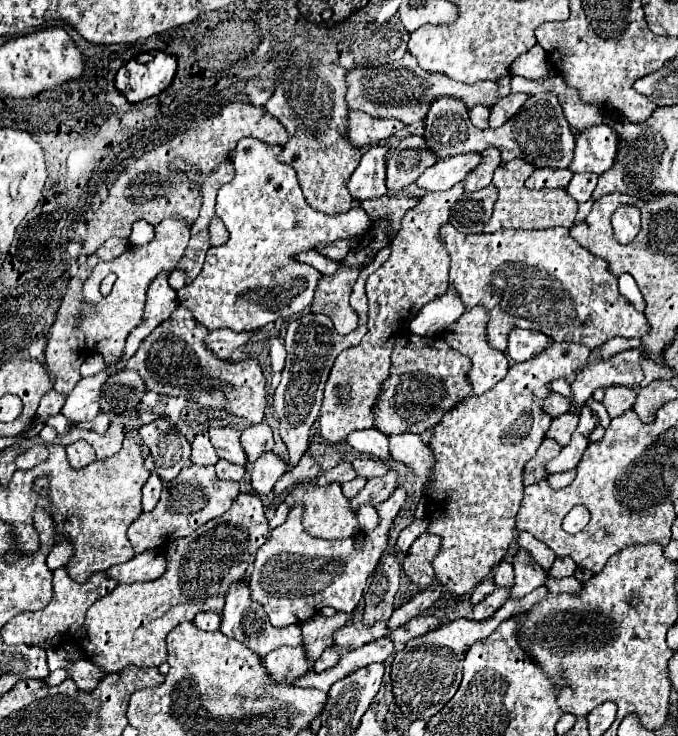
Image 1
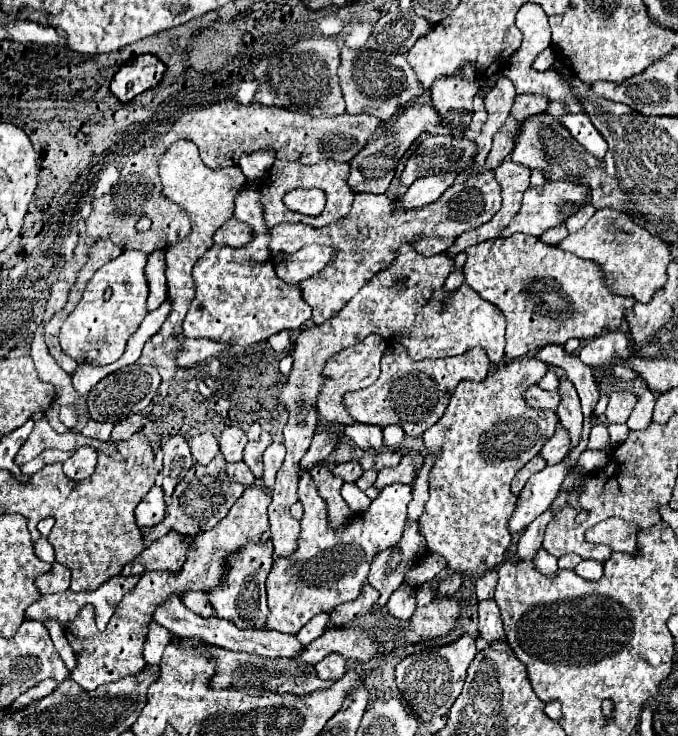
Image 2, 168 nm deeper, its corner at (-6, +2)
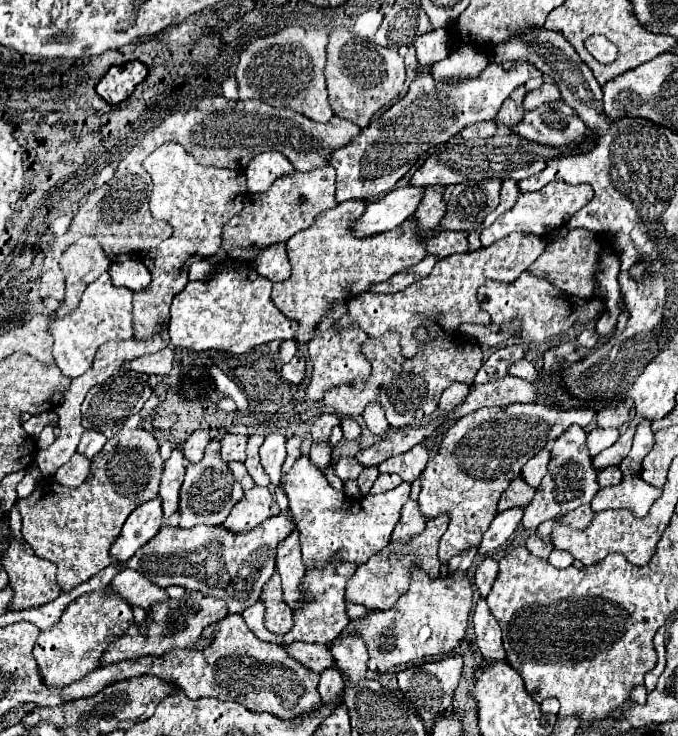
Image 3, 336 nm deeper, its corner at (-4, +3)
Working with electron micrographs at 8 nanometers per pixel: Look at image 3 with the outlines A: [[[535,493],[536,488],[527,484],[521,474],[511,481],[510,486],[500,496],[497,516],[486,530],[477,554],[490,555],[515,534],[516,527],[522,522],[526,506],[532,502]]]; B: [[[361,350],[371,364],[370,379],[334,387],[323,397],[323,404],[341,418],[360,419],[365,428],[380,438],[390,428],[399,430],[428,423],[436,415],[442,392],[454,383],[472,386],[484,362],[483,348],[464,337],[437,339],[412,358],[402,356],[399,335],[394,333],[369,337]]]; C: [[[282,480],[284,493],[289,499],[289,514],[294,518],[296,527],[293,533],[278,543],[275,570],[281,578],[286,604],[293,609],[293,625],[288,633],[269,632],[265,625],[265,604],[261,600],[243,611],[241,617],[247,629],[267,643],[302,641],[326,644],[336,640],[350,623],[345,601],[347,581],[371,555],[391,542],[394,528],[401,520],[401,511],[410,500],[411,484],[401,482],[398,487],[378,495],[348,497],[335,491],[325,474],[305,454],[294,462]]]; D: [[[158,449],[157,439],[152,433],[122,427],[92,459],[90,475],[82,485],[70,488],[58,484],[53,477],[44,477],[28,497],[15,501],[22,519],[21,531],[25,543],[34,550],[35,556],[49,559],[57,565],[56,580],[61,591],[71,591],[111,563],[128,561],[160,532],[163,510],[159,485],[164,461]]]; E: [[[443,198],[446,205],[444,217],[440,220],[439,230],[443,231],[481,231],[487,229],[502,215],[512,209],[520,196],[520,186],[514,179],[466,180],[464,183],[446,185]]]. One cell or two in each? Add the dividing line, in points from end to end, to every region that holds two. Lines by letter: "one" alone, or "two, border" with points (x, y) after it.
A: two, border (525, 506), (510, 507), (498, 512)
B: two, border (360, 418), (361, 412), (369, 404), (377, 403), (383, 409), (384, 416), (391, 427)
C: two, border (295, 529), (298, 532), (298, 547), (305, 570), (300, 581), (301, 599), (293, 610)
D: two, border (158, 496), (142, 502), (125, 519), (121, 531), (109, 546), (109, 554), (115, 561)
E: two, border (503, 180), (500, 185), (498, 204), (476, 228), (477, 230)

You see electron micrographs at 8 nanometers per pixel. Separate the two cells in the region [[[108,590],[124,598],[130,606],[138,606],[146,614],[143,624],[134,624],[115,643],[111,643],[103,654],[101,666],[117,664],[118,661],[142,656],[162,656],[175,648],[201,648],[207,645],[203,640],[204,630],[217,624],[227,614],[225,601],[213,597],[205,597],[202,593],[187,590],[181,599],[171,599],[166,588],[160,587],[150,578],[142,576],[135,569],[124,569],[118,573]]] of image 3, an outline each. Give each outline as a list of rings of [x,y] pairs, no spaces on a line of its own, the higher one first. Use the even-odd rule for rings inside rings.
[[[130,568],[118,573],[107,589],[120,595],[130,606],[140,607],[147,616],[151,615],[154,604],[171,599],[166,588],[154,584],[150,578]]]
[[[187,590],[181,599],[170,599],[156,603],[150,616],[146,615],[143,624],[134,624],[115,643],[111,643],[103,654],[101,666],[117,664],[118,661],[142,656],[162,656],[175,648],[201,648],[207,645],[203,640],[204,630],[217,624],[227,614],[225,601],[205,597],[202,593]]]

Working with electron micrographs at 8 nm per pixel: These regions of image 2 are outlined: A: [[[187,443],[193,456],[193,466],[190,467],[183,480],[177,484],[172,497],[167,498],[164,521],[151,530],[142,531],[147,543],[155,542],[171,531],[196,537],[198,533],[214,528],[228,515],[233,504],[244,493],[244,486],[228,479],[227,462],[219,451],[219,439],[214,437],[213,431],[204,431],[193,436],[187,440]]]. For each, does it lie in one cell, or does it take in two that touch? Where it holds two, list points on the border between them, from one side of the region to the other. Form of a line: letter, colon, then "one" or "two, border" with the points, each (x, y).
A: two, border (219, 451), (207, 463), (200, 464), (194, 462)

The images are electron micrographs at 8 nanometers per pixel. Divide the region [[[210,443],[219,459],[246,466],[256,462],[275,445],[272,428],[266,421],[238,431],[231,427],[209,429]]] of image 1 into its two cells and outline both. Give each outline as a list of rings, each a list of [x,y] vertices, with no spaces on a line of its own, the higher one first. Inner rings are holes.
[[[266,421],[242,428],[240,442],[246,451],[249,463],[256,462],[260,455],[271,451],[275,445],[272,428]]]
[[[231,427],[209,429],[210,443],[216,449],[219,459],[228,460],[233,464],[246,466],[249,464],[248,456],[241,446],[241,431]]]

